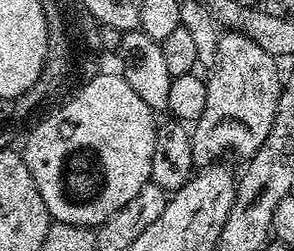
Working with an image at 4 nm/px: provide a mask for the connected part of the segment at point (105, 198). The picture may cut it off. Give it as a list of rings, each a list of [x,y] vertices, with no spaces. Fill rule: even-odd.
[[[118,73],[99,74],[91,78],[60,110],[43,118],[31,130],[27,143],[21,146],[21,153],[29,172],[33,176],[33,184],[37,184],[37,192],[41,192],[41,200],[45,200],[45,208],[52,219],[65,224],[98,227],[113,212],[117,212],[141,188],[151,180],[153,164],[153,144],[155,143],[156,115],[129,88],[129,84]]]

